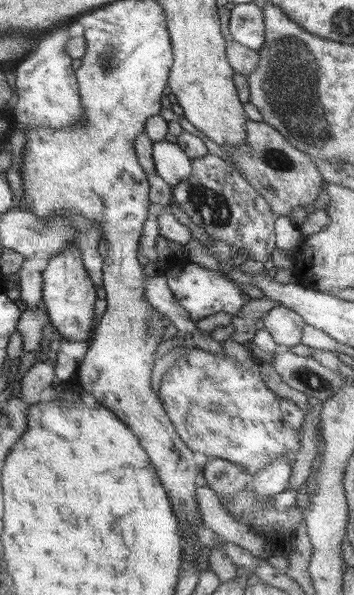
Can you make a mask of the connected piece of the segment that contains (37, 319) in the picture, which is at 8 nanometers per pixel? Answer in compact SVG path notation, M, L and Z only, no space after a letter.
M27 307L26 310L21 312L17 331L21 333L22 346L25 351L30 354L33 351L43 351L45 349L43 329L50 323L48 314L44 313L42 308Z

